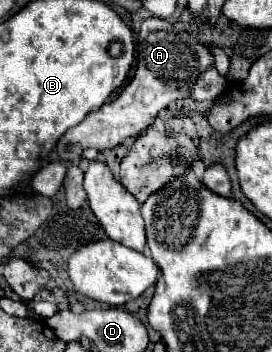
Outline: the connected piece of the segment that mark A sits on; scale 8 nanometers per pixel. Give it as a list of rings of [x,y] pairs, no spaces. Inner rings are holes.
[[[145,18],[137,32],[137,70],[131,82],[123,88],[117,100],[103,104],[99,110],[89,112],[85,120],[69,128],[55,148],[59,148],[59,158],[71,162],[85,148],[115,148],[129,136],[139,136],[147,130],[151,120],[169,104],[179,98],[193,100],[215,100],[225,90],[227,80],[215,70],[213,56],[207,46],[203,46],[197,36],[187,30],[177,30],[171,22],[163,18]]]

